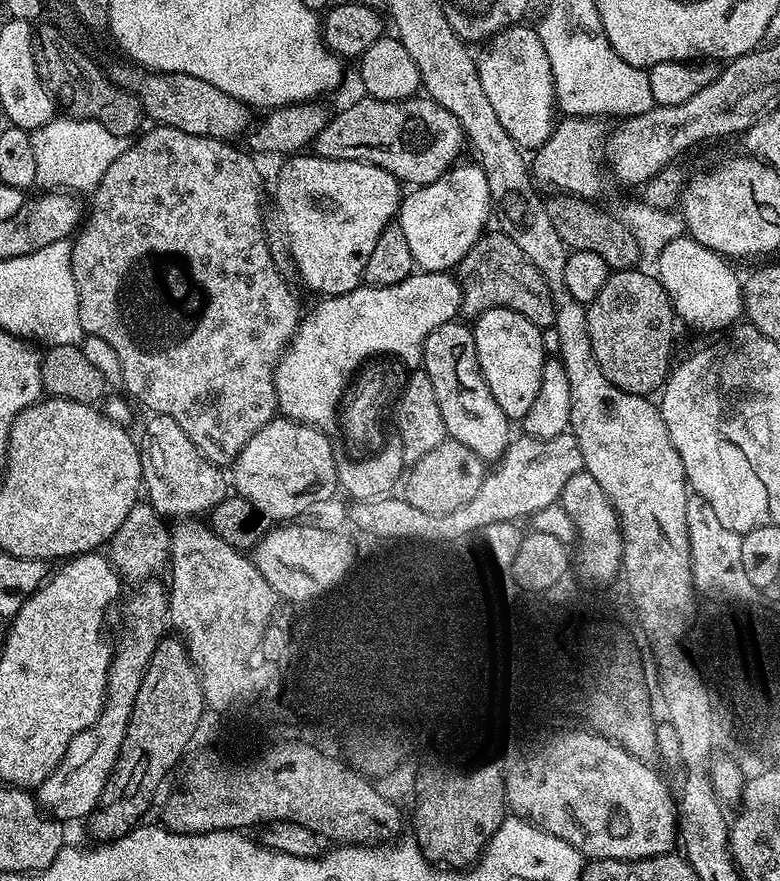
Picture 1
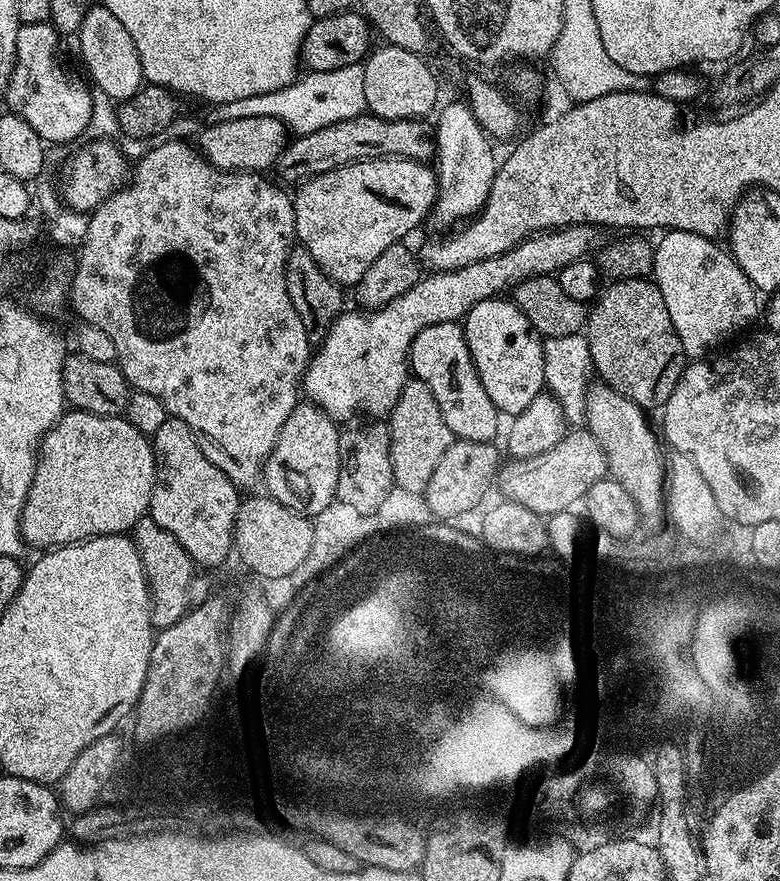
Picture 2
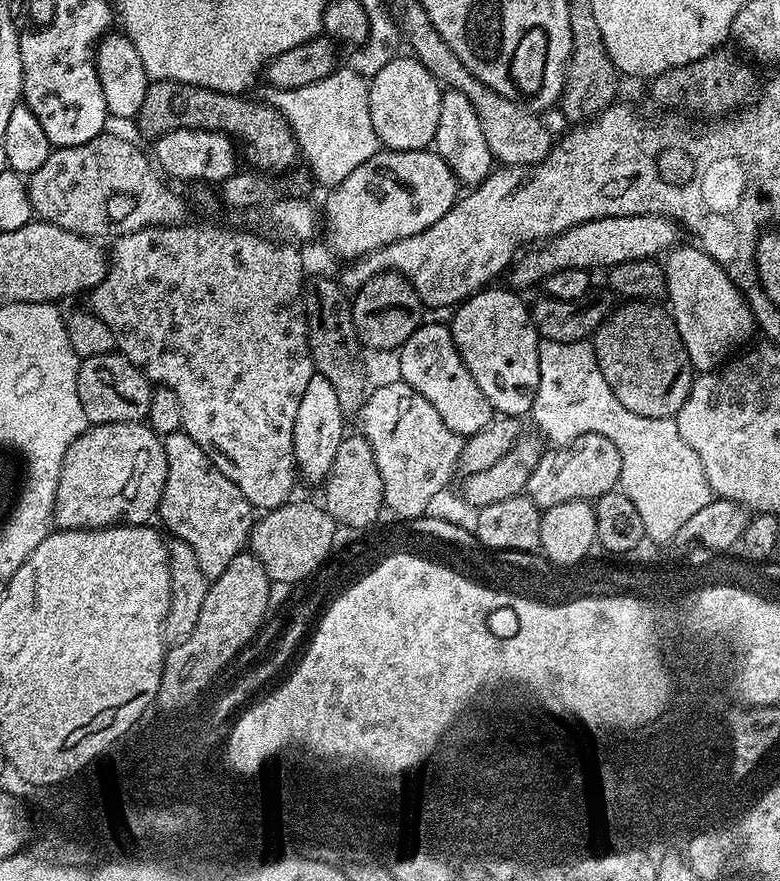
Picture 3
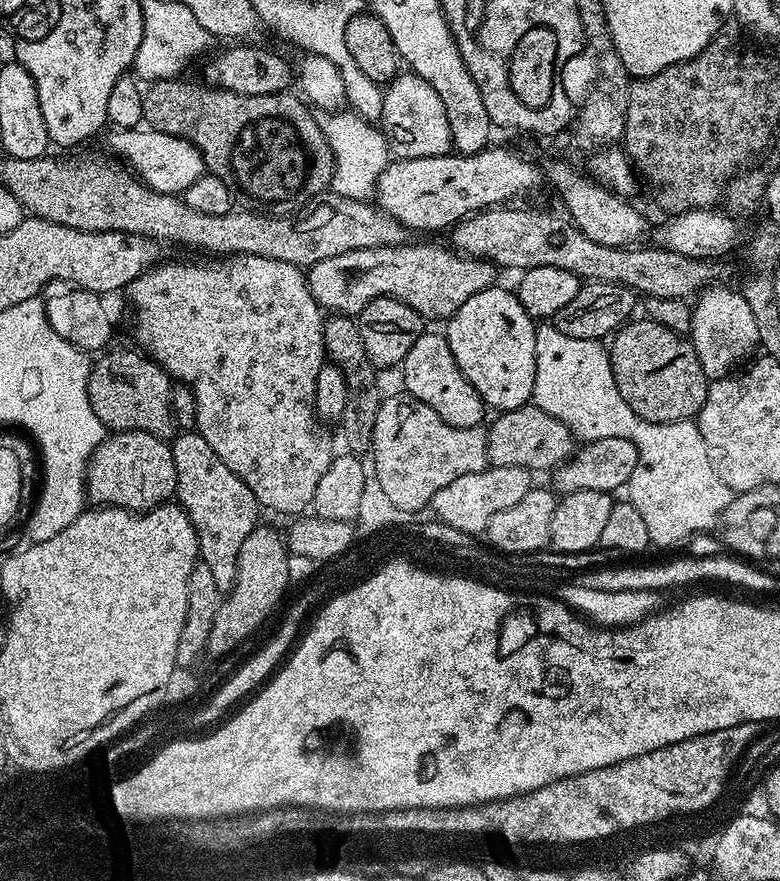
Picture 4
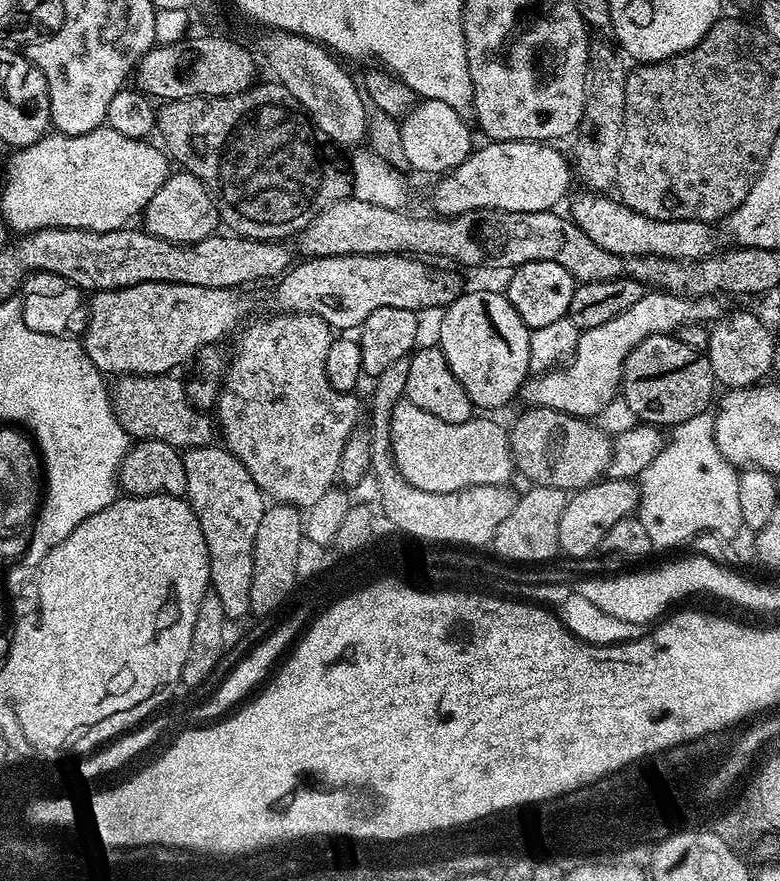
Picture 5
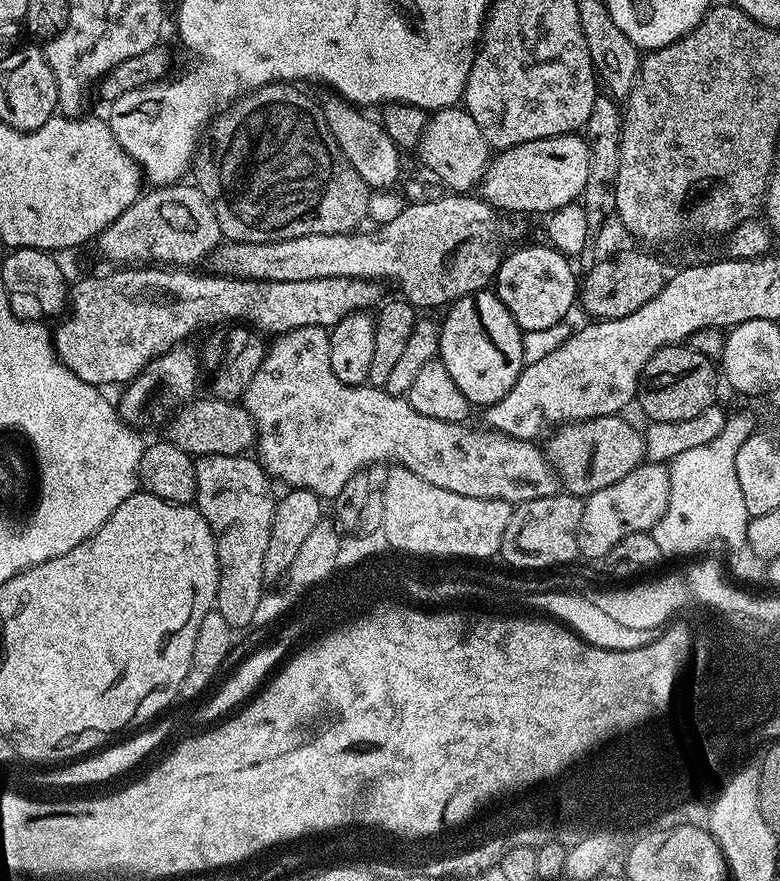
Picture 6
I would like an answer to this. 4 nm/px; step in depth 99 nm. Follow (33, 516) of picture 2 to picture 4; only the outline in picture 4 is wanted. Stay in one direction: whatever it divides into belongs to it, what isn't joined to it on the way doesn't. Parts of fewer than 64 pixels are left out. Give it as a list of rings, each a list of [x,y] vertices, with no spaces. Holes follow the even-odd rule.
[[[112,432],[103,440],[88,460],[86,496],[93,505],[125,508],[128,512],[150,512],[160,504],[167,504],[176,494],[176,471],[172,449],[161,437],[145,432]]]

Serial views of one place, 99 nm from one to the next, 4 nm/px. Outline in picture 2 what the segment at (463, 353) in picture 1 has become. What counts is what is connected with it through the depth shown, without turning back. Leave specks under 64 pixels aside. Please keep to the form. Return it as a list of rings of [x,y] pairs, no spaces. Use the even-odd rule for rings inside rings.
[[[457,321],[426,326],[426,330],[414,338],[412,348],[408,351],[408,362],[411,375],[430,386],[434,402],[438,402],[438,410],[442,410],[442,422],[450,426],[455,439],[474,442],[492,442],[497,439],[495,436],[500,428],[501,413],[497,412],[494,402],[490,402],[490,394],[486,394],[478,378],[464,329]]]

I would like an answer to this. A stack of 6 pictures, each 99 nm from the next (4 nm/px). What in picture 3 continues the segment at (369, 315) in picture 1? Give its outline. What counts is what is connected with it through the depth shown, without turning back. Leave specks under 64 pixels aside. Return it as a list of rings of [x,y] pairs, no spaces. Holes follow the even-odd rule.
[[[607,216],[587,220],[578,226],[567,228],[551,242],[525,251],[511,269],[510,277],[512,276],[513,284],[511,287],[521,290],[520,288],[532,288],[535,284],[536,287],[543,285],[544,279],[558,270],[571,268],[607,270],[622,262],[650,260],[659,257],[659,252],[664,254],[676,248],[678,244],[676,239],[679,236],[682,236],[681,229],[673,220],[667,220],[664,216]]]

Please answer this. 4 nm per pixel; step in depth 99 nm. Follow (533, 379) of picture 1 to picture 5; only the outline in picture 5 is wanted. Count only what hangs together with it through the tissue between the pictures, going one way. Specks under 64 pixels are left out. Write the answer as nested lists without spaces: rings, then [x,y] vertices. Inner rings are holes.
[[[461,291],[454,303],[443,309],[438,347],[444,351],[454,378],[462,382],[473,405],[500,408],[521,395],[530,376],[530,338],[532,333],[522,322],[518,310],[503,291]]]

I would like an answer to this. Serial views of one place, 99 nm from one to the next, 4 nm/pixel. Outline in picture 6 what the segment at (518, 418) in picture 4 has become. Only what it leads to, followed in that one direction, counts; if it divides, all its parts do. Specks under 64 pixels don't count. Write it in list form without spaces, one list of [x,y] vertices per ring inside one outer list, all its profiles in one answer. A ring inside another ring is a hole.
[[[617,414],[578,420],[571,424],[559,425],[547,437],[548,445],[543,445],[542,451],[549,466],[560,477],[563,491],[587,498],[598,490],[606,490],[606,486],[614,486],[614,482],[626,478],[630,470],[642,463],[644,437],[641,429],[636,429],[630,421],[623,420],[624,418],[623,415]]]

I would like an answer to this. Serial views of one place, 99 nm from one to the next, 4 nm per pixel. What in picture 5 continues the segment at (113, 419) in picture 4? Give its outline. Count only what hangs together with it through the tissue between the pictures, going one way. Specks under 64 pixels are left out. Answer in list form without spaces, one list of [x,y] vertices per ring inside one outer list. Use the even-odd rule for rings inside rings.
[[[179,375],[121,376],[113,384],[110,388],[112,412],[133,441],[157,440],[177,450],[201,448],[213,443],[217,425],[207,411],[195,408],[188,401]]]

